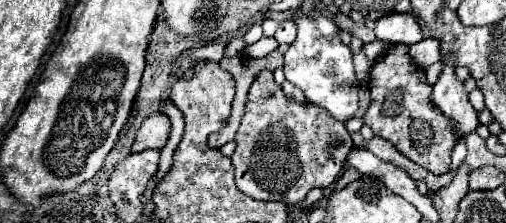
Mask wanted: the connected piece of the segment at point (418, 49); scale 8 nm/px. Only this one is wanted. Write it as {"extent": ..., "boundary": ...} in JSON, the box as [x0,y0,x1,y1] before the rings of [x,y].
{"extent":[410,38,440,68],"boundary":[[[434,38],[420,40],[420,42],[416,42],[416,44],[410,46],[410,56],[412,56],[412,60],[418,66],[428,68],[430,64],[434,64],[434,62],[440,60],[440,42],[434,40]]]}

